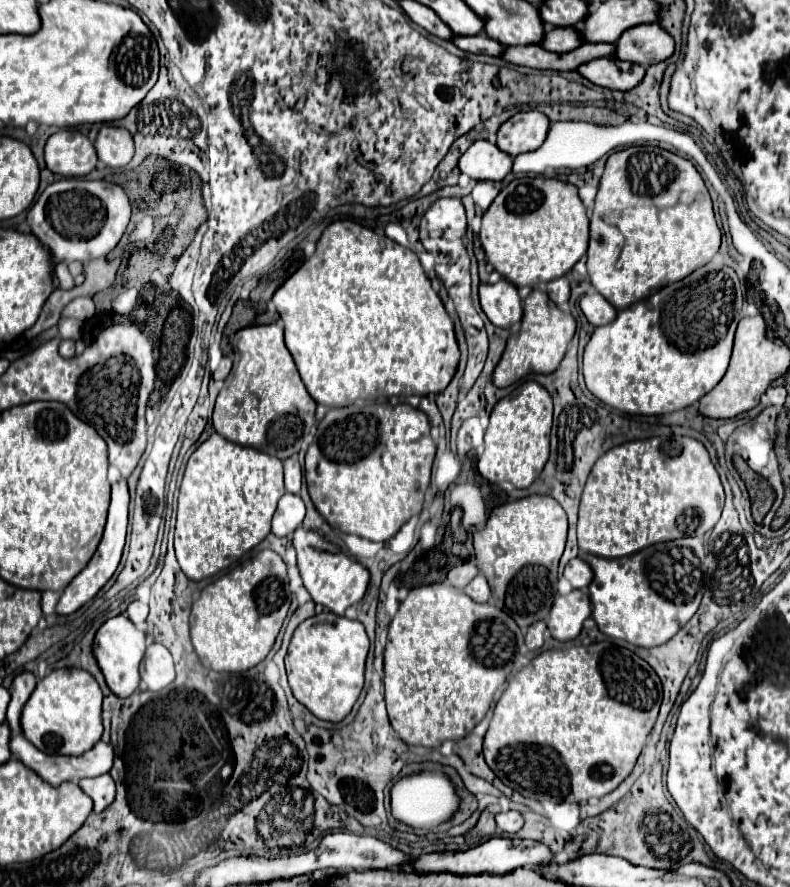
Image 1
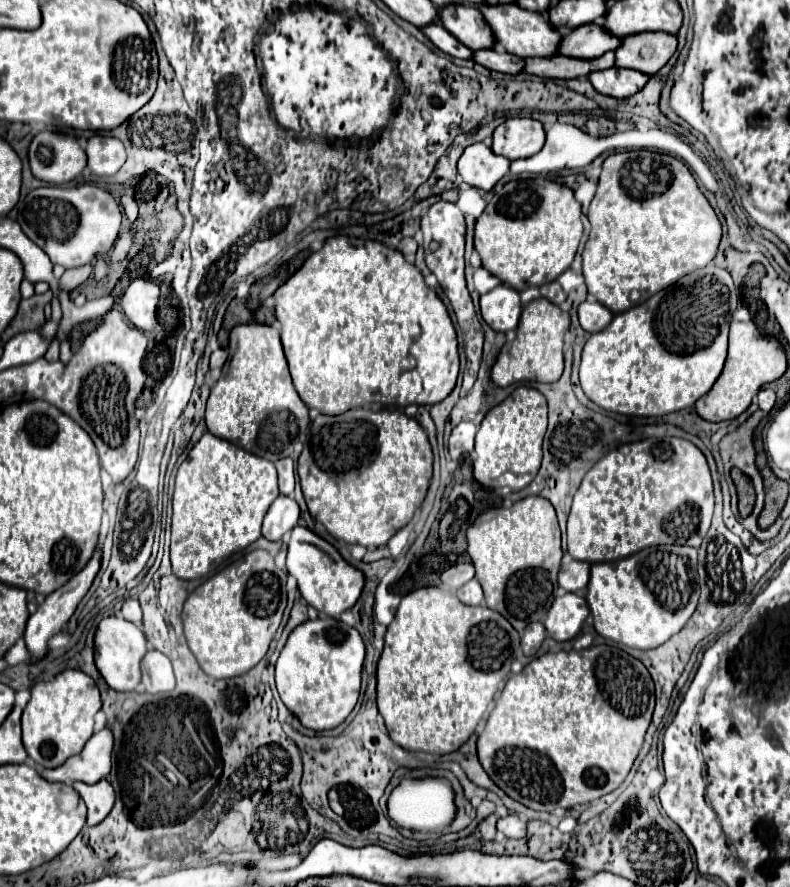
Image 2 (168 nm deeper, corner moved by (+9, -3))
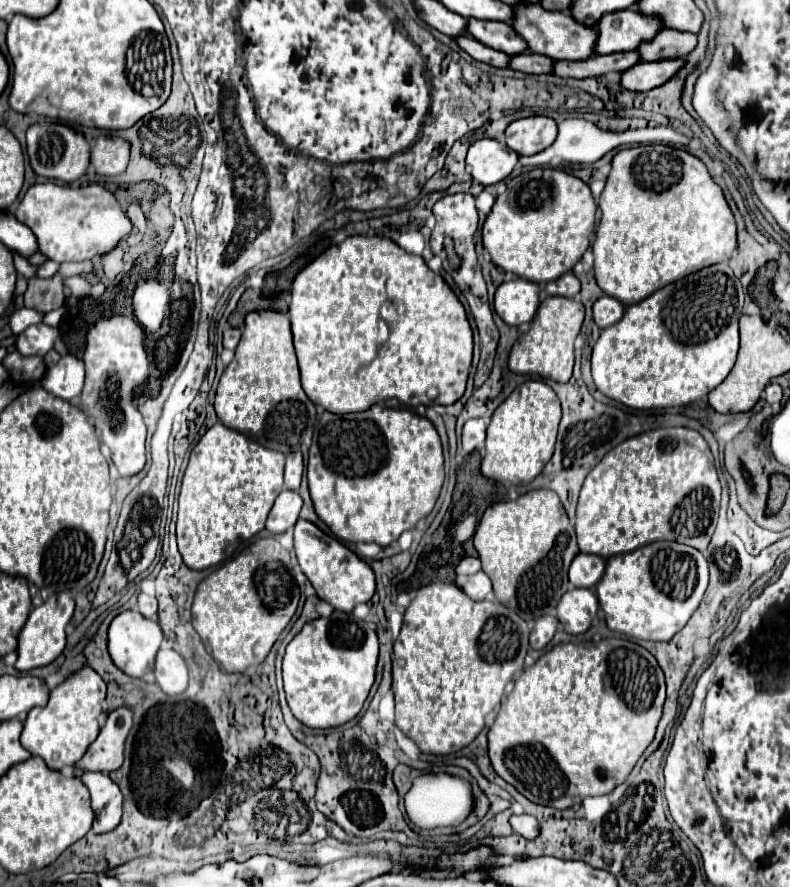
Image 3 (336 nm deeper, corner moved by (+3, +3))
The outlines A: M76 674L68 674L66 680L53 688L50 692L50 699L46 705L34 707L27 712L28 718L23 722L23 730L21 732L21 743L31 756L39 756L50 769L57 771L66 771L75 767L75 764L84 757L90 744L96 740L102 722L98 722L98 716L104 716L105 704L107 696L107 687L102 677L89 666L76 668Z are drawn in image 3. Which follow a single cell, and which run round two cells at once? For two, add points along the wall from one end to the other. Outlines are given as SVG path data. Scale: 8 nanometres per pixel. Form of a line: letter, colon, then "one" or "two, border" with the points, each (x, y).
A: one

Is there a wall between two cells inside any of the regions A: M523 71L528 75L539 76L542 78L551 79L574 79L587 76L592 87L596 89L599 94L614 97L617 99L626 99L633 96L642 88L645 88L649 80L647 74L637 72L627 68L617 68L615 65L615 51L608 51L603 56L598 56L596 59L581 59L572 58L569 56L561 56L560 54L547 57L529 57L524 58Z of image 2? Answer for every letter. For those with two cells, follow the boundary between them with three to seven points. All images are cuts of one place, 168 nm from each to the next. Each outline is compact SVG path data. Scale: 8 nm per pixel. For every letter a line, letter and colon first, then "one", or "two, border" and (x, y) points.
A: two, border (615, 65), (605, 69), (594, 70), (587, 76)

